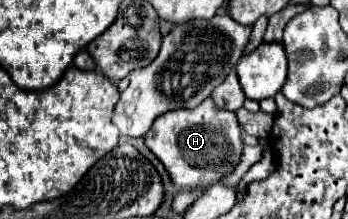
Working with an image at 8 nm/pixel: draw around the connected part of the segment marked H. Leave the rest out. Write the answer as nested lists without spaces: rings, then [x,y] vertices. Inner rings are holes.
[[[205,99],[195,109],[177,109],[177,111],[169,111],[165,115],[159,115],[155,119],[153,127],[149,129],[149,133],[145,135],[145,143],[163,161],[173,183],[181,189],[197,189],[197,187],[203,189],[203,187],[209,187],[211,183],[219,181],[221,177],[225,177],[227,173],[231,173],[235,169],[235,165],[241,159],[241,151],[243,151],[241,129],[239,129],[235,113],[215,107],[213,99]]]

